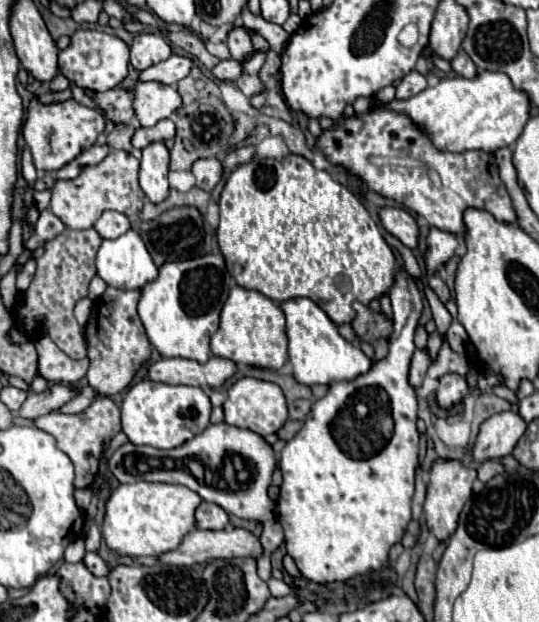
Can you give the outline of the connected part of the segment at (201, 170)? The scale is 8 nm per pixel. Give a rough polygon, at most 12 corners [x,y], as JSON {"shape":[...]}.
{"shape":[[217,157],[191,165],[195,187],[211,191],[221,179],[223,165]]}

